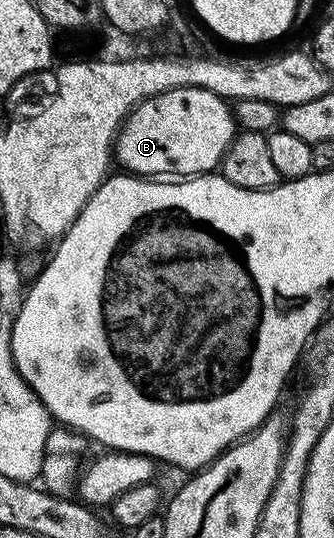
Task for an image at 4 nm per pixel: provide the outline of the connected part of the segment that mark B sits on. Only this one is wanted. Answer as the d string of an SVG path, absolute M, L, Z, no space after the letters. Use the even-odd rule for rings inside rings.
M181 87L180 89L172 89L165 91L163 95L154 95L151 99L146 99L143 103L138 104L126 120L123 121L122 127L118 131L118 138L114 141L113 158L116 160L123 172L139 177L197 177L210 172L219 166L224 157L224 153L228 149L228 145L234 140L236 134L236 124L234 121L234 112L231 104L227 100L220 98L216 93L212 93L208 89L200 89L199 87Z

